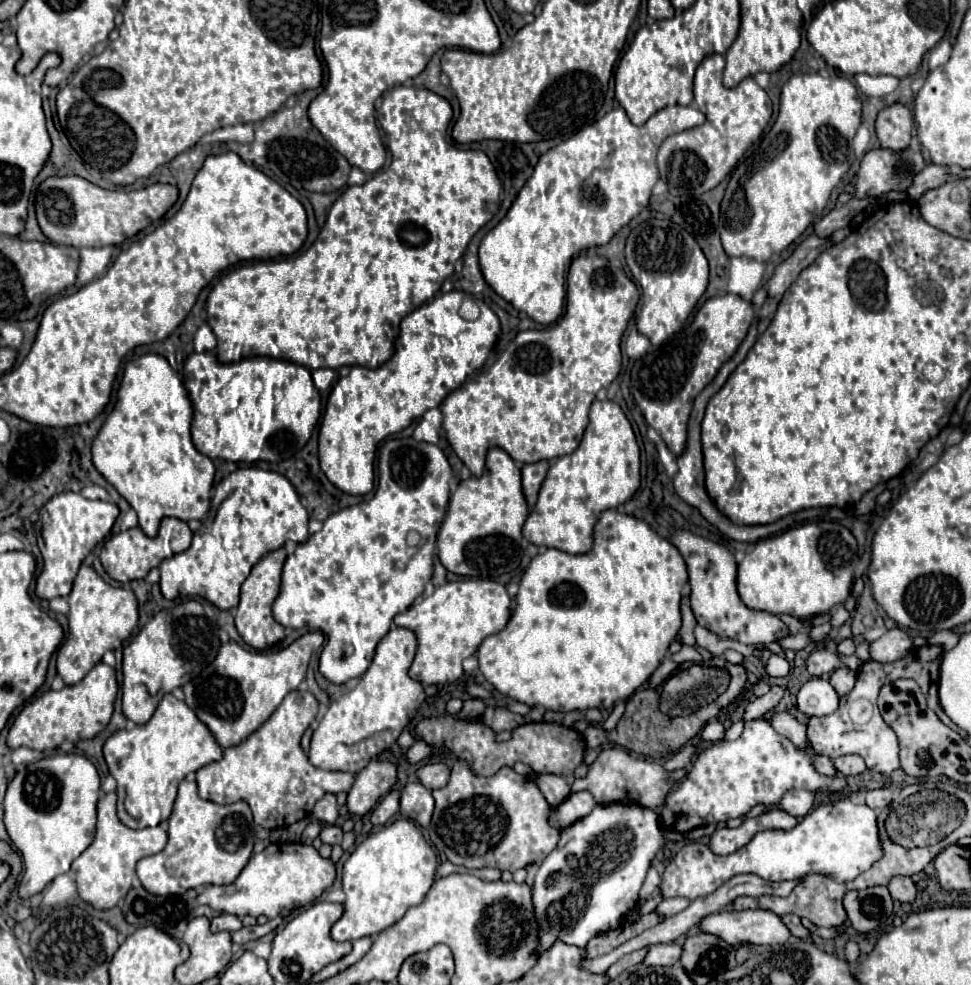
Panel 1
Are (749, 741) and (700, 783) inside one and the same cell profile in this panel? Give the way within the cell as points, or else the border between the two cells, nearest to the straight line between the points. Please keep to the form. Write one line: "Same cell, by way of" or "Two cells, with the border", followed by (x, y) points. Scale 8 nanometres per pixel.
Same cell, by way of (738, 748), (708, 759), (700, 775)

